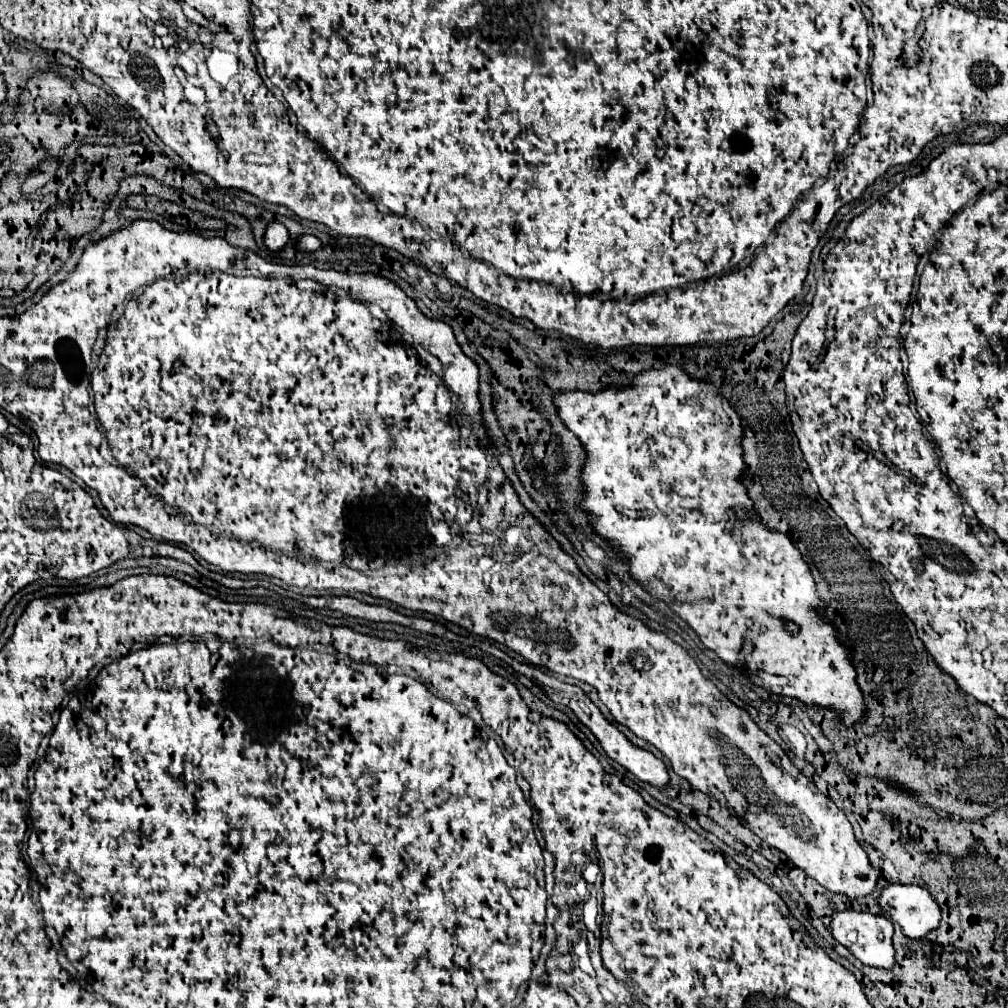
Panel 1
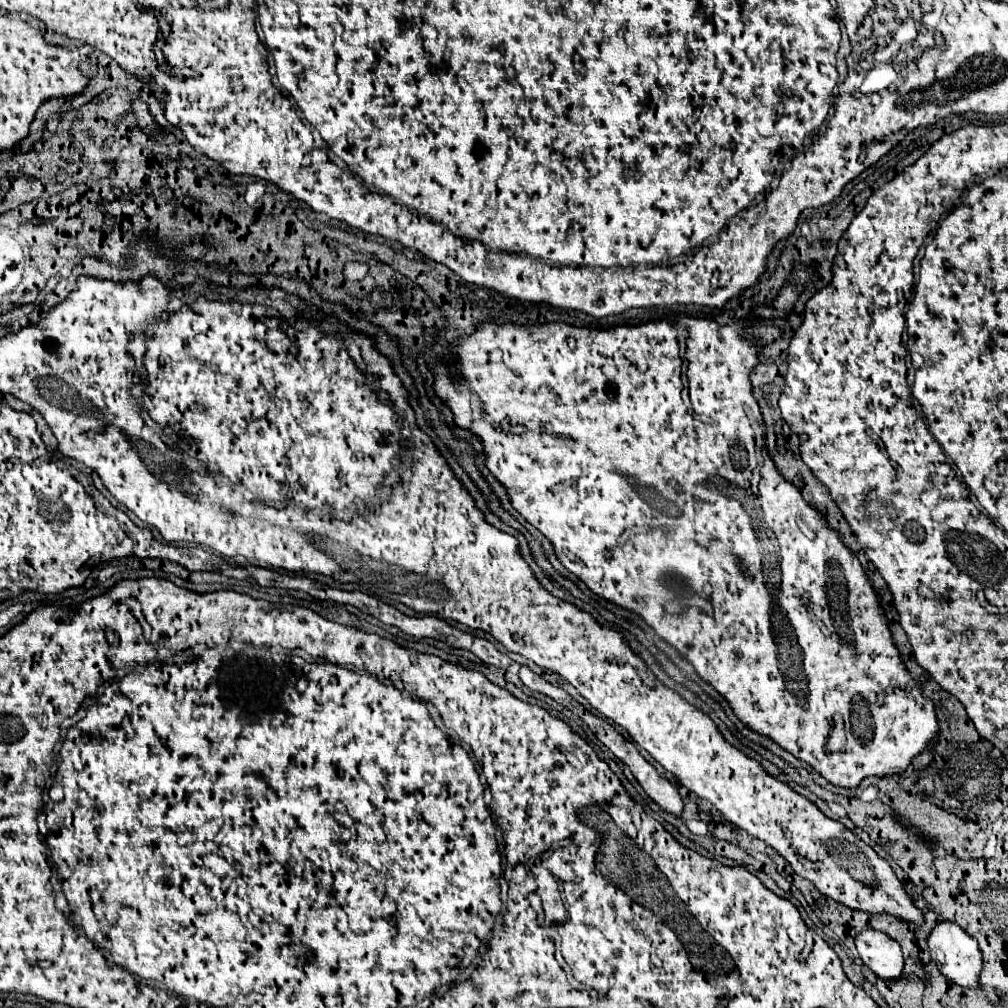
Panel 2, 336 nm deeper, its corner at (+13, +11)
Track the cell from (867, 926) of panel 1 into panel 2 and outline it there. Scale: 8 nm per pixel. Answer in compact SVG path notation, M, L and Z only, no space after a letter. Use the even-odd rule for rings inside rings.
M866 928L854 938L862 962L880 978L896 980L902 974L902 950L888 934Z

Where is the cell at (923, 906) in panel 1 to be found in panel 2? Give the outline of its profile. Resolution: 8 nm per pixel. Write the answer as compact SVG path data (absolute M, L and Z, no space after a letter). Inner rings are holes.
M940 920L926 938L932 960L938 970L960 986L978 986L978 972L982 968L982 954L976 940L958 924Z

